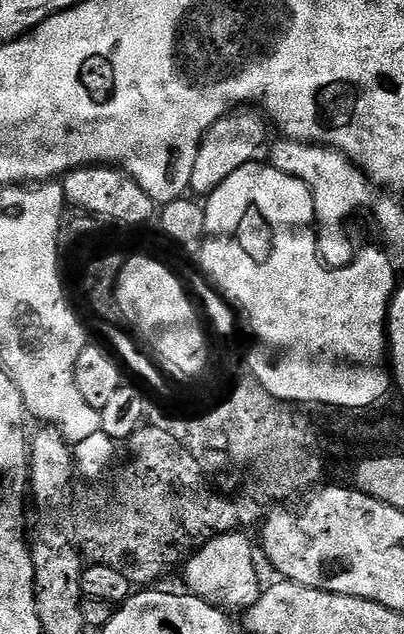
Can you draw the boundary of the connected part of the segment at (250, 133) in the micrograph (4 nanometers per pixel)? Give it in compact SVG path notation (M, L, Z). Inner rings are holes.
M231 112L216 120L216 124L212 124L212 128L208 128L208 132L202 137L202 143L196 152L189 193L194 196L209 196L216 192L216 188L220 188L220 184L224 184L224 180L228 180L228 176L232 176L232 172L236 172L236 168L244 168L255 161L262 145L263 150L267 145L266 126L268 130L267 119L258 112Z

